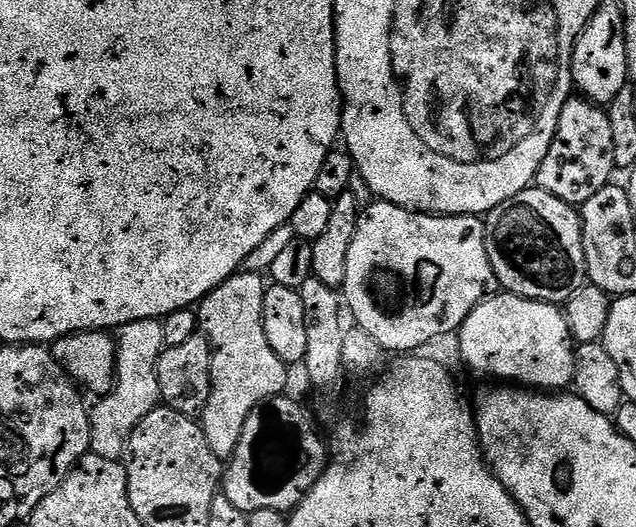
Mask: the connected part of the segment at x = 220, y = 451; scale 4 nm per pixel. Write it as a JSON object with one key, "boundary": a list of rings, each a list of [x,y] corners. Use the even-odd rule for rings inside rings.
{"boundary":[[[239,272],[224,280],[196,307],[201,333],[210,341],[210,391],[200,411],[200,425],[208,440],[208,448],[220,460],[229,459],[240,438],[244,420],[256,407],[281,395],[286,386],[287,363],[272,352],[272,344],[268,344],[268,336],[264,336],[264,296],[267,283],[262,282],[263,275],[258,272]]]}

